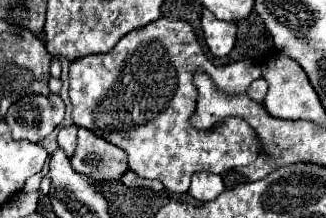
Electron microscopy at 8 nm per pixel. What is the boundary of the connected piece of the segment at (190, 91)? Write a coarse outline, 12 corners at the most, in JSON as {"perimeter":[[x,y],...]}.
{"perimeter":[[159,17],[69,65],[75,125],[185,193],[249,165],[241,117],[199,131],[195,71],[243,95],[261,67],[215,67]]}

